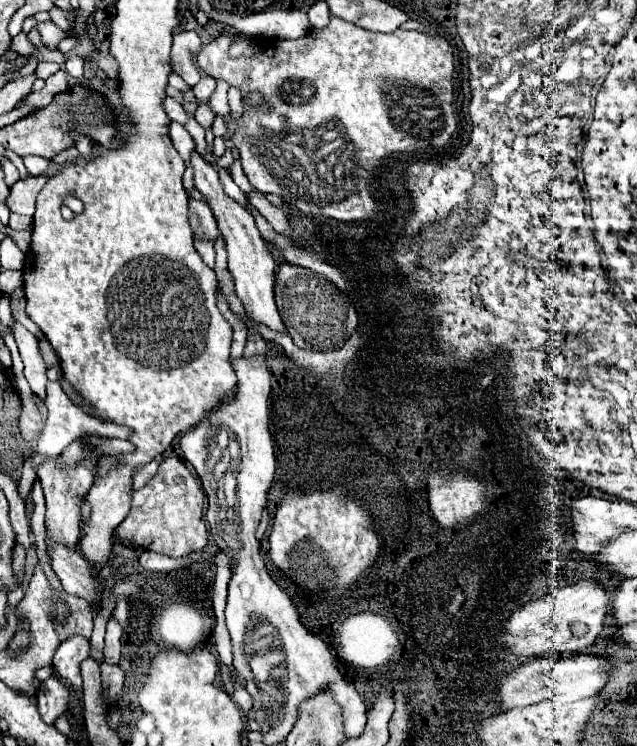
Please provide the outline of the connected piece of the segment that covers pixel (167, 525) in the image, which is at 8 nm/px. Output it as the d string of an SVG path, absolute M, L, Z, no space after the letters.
M163 458L159 472L145 488L133 490L133 506L129 516L115 530L117 538L129 538L145 550L163 552L171 558L189 556L207 544L205 524L207 496L201 484L191 476L179 458Z

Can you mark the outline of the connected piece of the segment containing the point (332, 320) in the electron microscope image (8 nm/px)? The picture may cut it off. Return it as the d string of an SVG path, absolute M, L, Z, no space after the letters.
M283 264L277 274L275 300L283 324L299 348L313 352L337 350L357 328L357 314L349 302L349 296L343 294L331 280L307 268Z

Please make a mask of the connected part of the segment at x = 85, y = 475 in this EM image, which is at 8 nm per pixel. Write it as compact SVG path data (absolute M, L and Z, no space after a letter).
M59 456L47 460L45 464L41 464L41 468L37 470L37 478L41 480L43 486L43 494L47 500L47 528L53 540L57 536L57 540L63 540L71 550L77 550L77 540L81 534L81 498L85 496L87 488L91 488L91 470L83 468L83 466L71 466L71 468L59 468L57 466Z

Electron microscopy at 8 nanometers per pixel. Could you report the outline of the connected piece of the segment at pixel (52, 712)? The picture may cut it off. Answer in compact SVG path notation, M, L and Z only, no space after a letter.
M55 676L47 678L37 688L37 708L47 724L53 724L69 706L69 688Z

